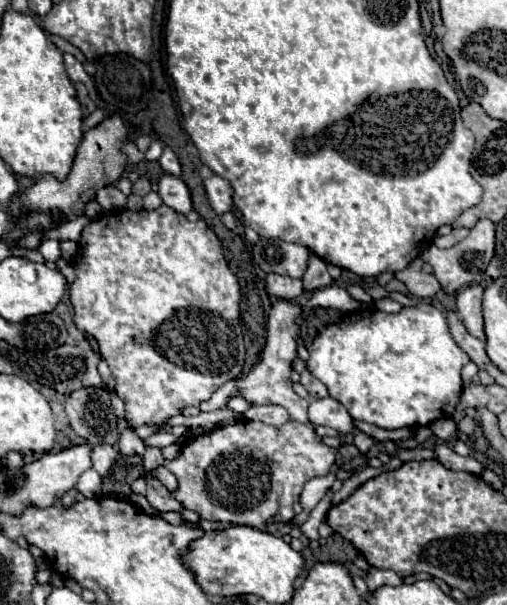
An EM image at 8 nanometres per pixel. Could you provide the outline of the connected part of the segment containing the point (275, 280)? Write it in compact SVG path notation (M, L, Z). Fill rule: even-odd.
M270 273L266 277L266 291L270 297L286 299L286 301L298 299L304 293L300 279L292 279L286 275L276 275L276 273Z

